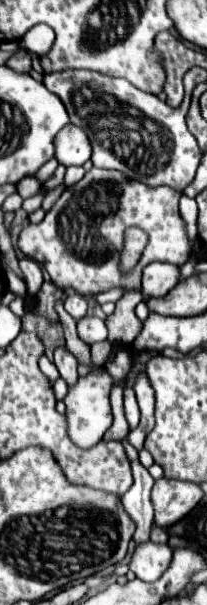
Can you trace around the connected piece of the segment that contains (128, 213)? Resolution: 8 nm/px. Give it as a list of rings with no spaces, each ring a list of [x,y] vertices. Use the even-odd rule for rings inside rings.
[[[91,168],[77,184],[69,186],[61,194],[61,198],[55,202],[55,206],[45,214],[45,218],[39,224],[29,224],[21,232],[17,246],[23,250],[23,254],[27,254],[35,262],[39,262],[49,272],[53,284],[63,290],[71,288],[83,296],[91,296],[95,292],[103,292],[103,290],[111,290],[111,288],[139,290],[141,272],[149,262],[159,260],[159,262],[171,262],[171,264],[181,266],[191,256],[187,228],[179,214],[179,196],[181,194],[177,190],[171,190],[167,186],[153,188],[153,186],[127,178],[125,174],[121,174],[117,170]],[[129,226],[143,228],[149,234],[149,244],[147,244],[139,264],[135,266],[135,270],[131,274],[123,276],[119,272],[119,252],[123,248],[123,232]]]

